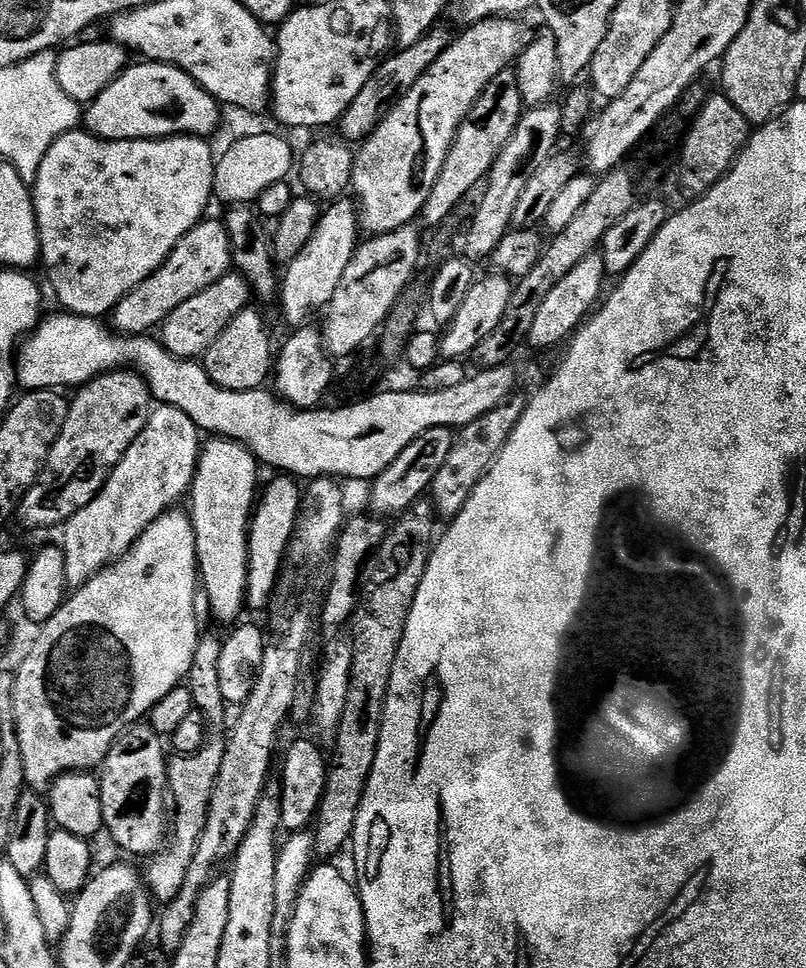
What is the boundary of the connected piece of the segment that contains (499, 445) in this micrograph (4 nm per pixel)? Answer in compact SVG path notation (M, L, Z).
M519 398L507 400L502 406L490 410L478 422L470 422L470 426L459 429L458 435L453 439L450 458L446 458L446 466L438 470L434 478L431 491L436 492L434 507L445 521L451 522L456 515L464 509L470 494L482 482L484 475L492 468L492 464L502 454L506 442L510 442L510 434L518 426L524 413L525 401Z

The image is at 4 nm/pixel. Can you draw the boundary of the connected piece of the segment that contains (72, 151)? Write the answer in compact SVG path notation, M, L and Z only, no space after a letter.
M73 130L62 134L46 150L46 158L42 158L35 184L31 185L32 201L39 226L41 263L47 267L48 278L55 296L65 307L67 313L77 316L88 316L96 319L109 315L116 304L126 294L146 281L164 264L186 233L205 219L208 203L213 203L214 174L216 173L217 157L212 156L212 148L207 139L199 136L165 136L162 140L104 140L93 136L87 130Z

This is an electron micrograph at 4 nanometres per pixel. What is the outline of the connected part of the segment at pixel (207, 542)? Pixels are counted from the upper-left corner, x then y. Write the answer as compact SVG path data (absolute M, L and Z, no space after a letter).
M208 438L203 441L194 464L194 475L190 489L190 515L196 535L196 566L202 592L208 595L212 612L228 624L231 620L241 619L240 611L245 611L248 594L248 526L252 523L252 513L258 503L258 489L261 487L261 465L250 449L237 440Z

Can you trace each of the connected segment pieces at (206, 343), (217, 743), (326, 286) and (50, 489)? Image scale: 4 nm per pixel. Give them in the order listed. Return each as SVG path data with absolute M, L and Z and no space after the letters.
M236 270L229 272L214 286L202 290L202 294L198 294L186 302L182 302L182 306L178 306L178 310L174 310L168 315L162 325L164 349L180 360L199 361L210 350L210 346L214 346L214 342L218 342L222 330L226 330L226 326L230 326L232 319L243 308L249 307L248 296L250 297L250 289L243 276Z
M209 735L193 756L168 760L166 792L170 797L172 811L170 839L163 849L165 852L161 856L159 854L153 855L147 861L147 864L149 863L148 869L143 869L142 872L153 901L167 902L172 900L182 890L182 886L186 882L186 870L190 870L190 862L194 858L196 847L202 838L202 830L206 830L206 818L210 814L210 798L214 794L214 786L218 782L218 770L222 770L225 743L223 735L221 737Z
M345 202L331 205L329 212L325 211L316 223L310 242L287 265L288 273L283 273L279 300L284 306L284 320L289 329L299 330L309 323L308 320L316 311L327 309L334 298L334 290L342 282L342 274L346 274L346 266L354 258L358 245L362 240L362 228L358 223L358 212Z
M117 370L115 372L106 372L96 377L91 383L83 385L75 393L76 401L73 399L68 405L68 417L66 422L62 426L60 436L54 442L54 446L50 450L47 462L44 463L44 469L41 470L40 476L34 482L34 486L24 496L24 501L20 504L20 511L18 513L18 520L21 520L28 528L56 528L68 523L70 518L74 518L74 514L78 514L78 510L85 508L90 501L102 490L102 486L108 480L108 476L118 466L118 462L126 454L126 450L134 441L138 438L138 434L142 434L142 430L146 426L146 422L154 411L154 401L152 399L152 391L148 388L147 382L144 381L144 377L135 370Z

